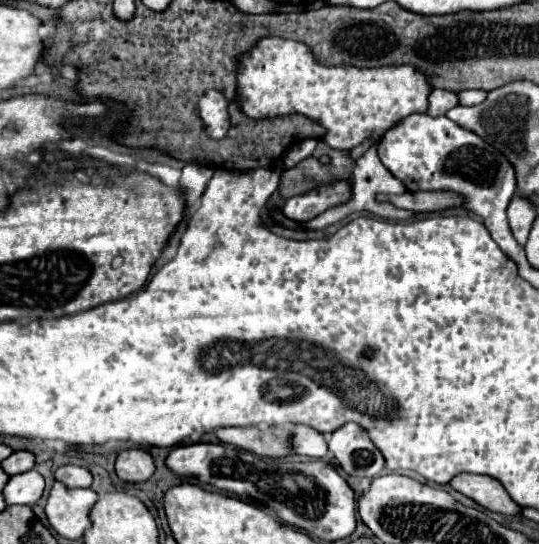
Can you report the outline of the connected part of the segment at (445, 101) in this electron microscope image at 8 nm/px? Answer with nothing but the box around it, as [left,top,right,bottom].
[428,89,458,115]

